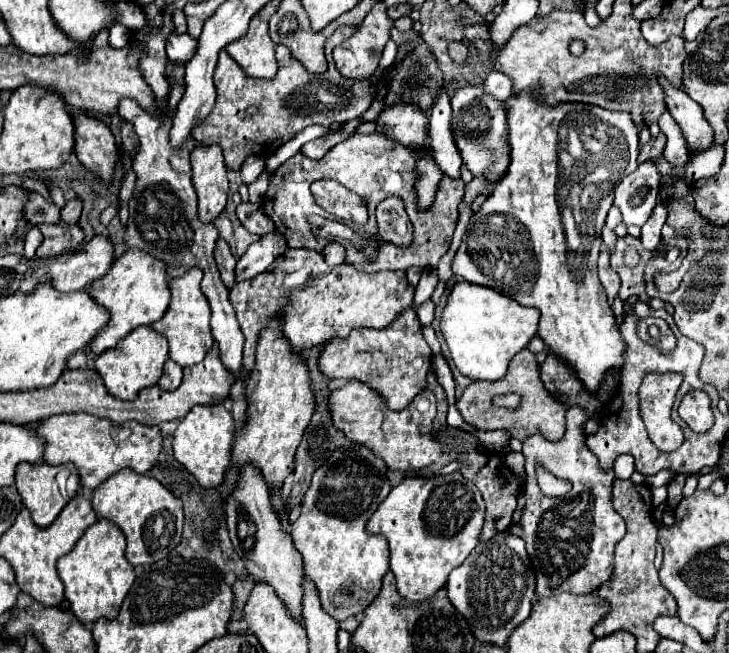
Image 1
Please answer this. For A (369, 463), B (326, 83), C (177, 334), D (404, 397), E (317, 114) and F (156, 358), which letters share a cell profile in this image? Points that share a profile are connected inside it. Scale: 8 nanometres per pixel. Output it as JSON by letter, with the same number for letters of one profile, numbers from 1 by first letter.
{"A":1,"B":2,"C":3,"D":4,"E":2,"F":5}

